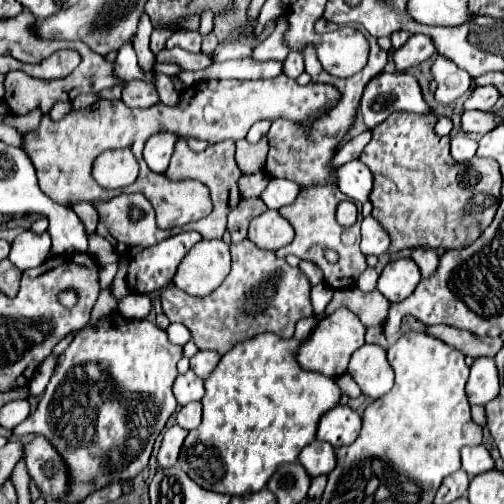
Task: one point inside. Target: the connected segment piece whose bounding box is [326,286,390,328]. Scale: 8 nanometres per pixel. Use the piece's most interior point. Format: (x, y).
(371, 307)

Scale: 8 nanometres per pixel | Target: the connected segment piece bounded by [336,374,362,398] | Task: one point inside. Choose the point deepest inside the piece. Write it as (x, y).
(347, 385)

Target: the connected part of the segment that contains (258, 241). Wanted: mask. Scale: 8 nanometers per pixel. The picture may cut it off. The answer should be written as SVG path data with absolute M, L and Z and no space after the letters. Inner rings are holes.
M268 210L256 216L256 220L252 220L248 228L248 240L254 242L258 248L272 252L290 244L292 236L292 226L276 210Z

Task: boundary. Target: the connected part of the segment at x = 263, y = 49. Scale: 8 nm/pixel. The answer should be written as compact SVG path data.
M276 22L276 30L264 42L260 42L254 48L252 58L254 60L278 60L278 62L284 62L286 56L288 56L288 48L284 48L280 44L280 32L284 32L284 24Z

